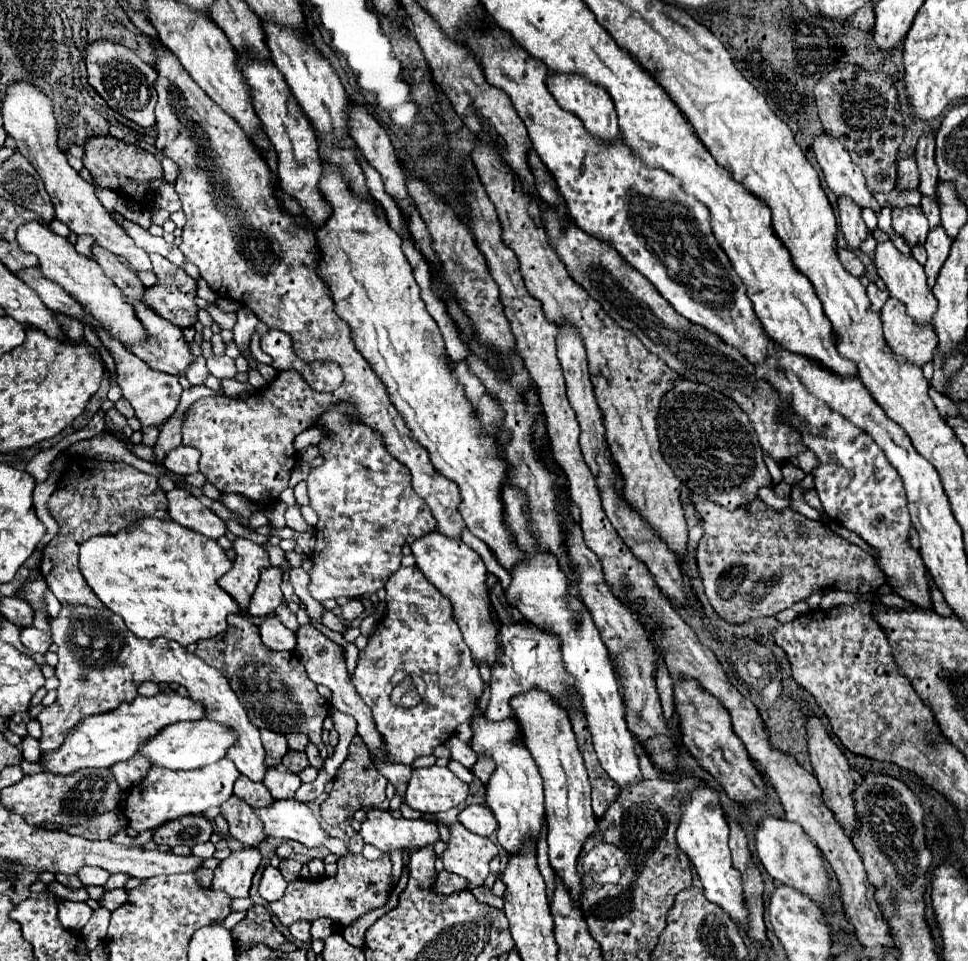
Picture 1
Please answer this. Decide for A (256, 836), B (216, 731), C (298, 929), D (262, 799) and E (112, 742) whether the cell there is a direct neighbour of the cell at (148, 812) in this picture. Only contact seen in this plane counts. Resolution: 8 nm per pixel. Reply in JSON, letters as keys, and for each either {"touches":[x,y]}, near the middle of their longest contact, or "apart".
{"A":{"touches":[226,799]},"B":{"touches":[187,769]},"C":"apart","D":{"touches":[234,783]},"E":"apart"}

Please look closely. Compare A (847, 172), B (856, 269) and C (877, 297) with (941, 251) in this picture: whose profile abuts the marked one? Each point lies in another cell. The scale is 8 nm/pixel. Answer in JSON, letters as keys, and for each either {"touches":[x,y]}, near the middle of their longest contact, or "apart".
{"A":"apart","B":"apart","C":"apart"}

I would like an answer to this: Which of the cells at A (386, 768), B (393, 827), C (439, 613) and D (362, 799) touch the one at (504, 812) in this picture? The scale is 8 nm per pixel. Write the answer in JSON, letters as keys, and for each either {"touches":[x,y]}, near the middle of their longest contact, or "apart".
{"A":"apart","B":"apart","C":{"touches":[471,712]},"D":"apart"}

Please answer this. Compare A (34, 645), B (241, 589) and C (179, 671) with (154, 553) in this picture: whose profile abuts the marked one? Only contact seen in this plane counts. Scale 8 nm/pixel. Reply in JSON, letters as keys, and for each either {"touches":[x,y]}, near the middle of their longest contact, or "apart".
{"A":"apart","B":{"touches":[228,591]},"C":{"touches":[153,638]}}

